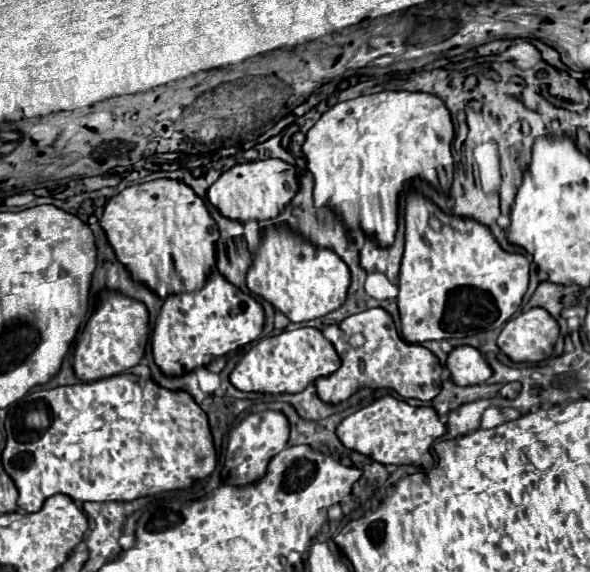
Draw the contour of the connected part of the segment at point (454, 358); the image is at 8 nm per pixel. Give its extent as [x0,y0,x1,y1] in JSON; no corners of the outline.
[447,346,493,386]

